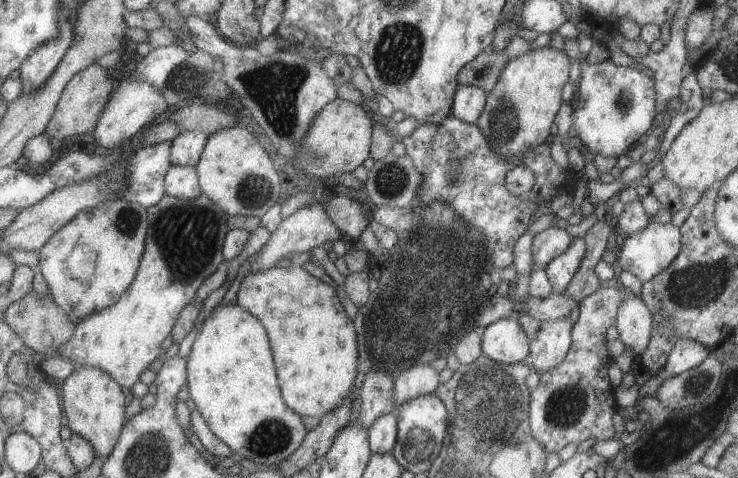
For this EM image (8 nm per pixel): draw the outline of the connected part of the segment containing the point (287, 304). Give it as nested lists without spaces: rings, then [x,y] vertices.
[[[274,266],[246,273],[237,293],[237,303],[264,325],[274,352],[284,402],[297,415],[322,418],[340,405],[352,388],[356,388],[359,350],[355,323],[344,311],[336,289],[330,284],[310,275],[302,266]]]

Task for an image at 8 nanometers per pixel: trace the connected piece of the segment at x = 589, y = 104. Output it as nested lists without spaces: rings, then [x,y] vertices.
[[[610,58],[595,64],[581,62],[579,94],[572,126],[583,144],[595,155],[618,158],[625,148],[650,130],[657,114],[653,78],[638,68],[615,64]]]

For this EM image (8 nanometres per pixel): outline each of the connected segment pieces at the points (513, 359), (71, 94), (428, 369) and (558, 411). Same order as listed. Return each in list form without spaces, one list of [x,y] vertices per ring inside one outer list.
[[[498,319],[481,332],[484,354],[496,362],[514,365],[526,361],[530,354],[529,340],[516,319]]]
[[[94,63],[88,68],[77,72],[65,86],[61,99],[58,101],[56,110],[49,120],[44,133],[48,138],[57,138],[62,141],[74,134],[86,134],[93,132],[98,124],[100,115],[111,98],[111,94],[116,87],[116,74],[112,74],[107,68],[98,63]]]
[[[415,364],[395,377],[394,400],[401,405],[418,395],[431,394],[440,384],[439,372],[431,364]]]
[[[600,287],[579,302],[580,315],[571,330],[572,342],[564,360],[540,373],[540,383],[532,390],[529,402],[529,423],[532,436],[547,452],[562,450],[570,442],[588,438],[609,441],[615,430],[612,416],[618,410],[614,386],[608,377],[612,357],[608,352],[606,330],[617,321],[618,309],[625,292],[620,287]]]

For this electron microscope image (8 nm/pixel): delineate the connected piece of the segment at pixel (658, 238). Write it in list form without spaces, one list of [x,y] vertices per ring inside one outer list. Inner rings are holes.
[[[650,222],[642,231],[636,231],[627,235],[622,249],[617,252],[615,267],[618,271],[626,270],[634,274],[642,284],[660,274],[680,254],[682,248],[681,232],[672,223],[662,224]]]

